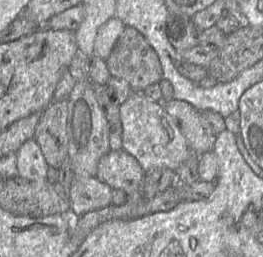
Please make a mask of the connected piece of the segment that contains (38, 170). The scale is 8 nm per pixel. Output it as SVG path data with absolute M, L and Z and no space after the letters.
M34 138L27 140L16 151L17 171L20 177L35 182L47 181L49 168L42 150Z

